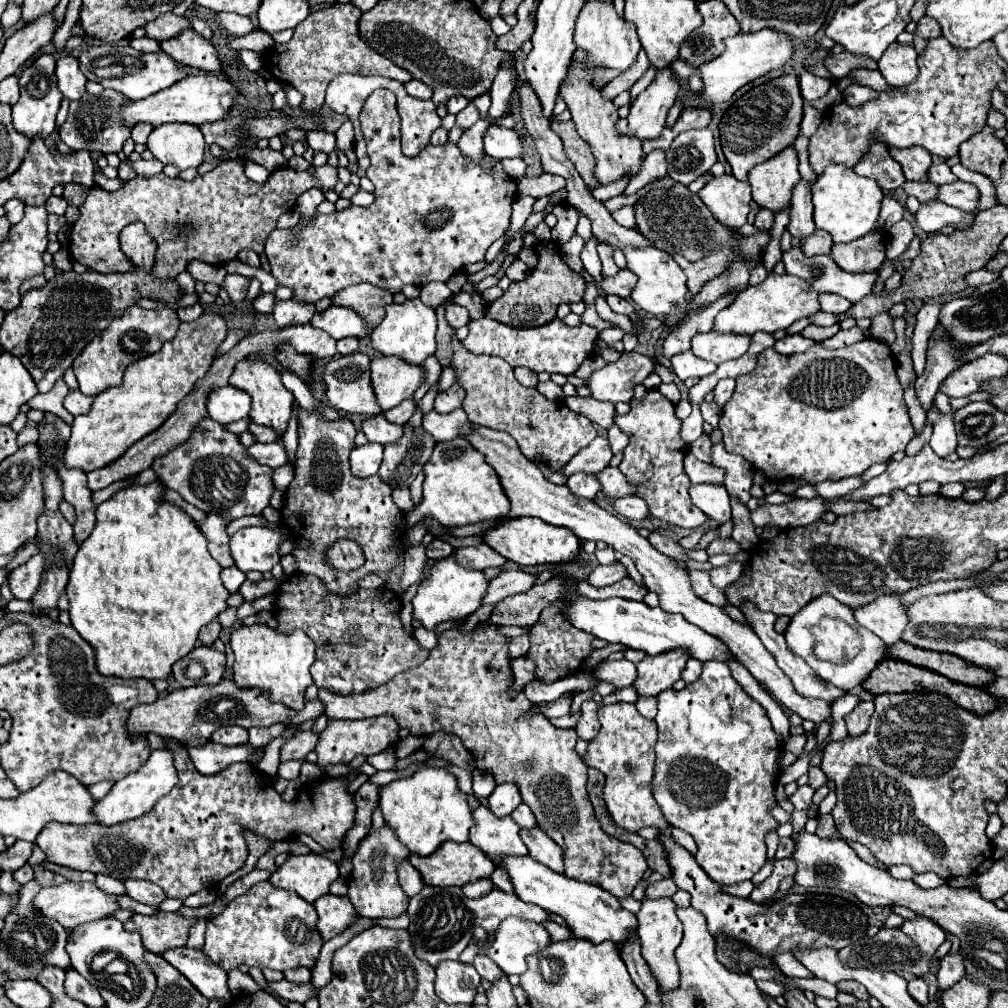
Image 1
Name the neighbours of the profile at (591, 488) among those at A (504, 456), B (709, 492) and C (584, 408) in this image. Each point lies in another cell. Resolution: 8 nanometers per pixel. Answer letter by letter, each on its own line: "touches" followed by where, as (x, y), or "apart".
A: touches (578, 495)
B: apart
C: apart

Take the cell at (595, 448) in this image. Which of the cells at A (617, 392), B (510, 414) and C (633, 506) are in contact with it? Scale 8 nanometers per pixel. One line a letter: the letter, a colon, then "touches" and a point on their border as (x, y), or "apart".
A: apart
B: touches (577, 453)
C: apart

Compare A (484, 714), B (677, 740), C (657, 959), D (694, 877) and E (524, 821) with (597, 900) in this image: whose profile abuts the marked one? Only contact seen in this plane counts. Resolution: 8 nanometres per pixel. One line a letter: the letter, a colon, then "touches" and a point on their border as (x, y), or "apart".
A: touches (592, 883)
B: apart
C: touches (636, 923)
D: apart
E: apart

